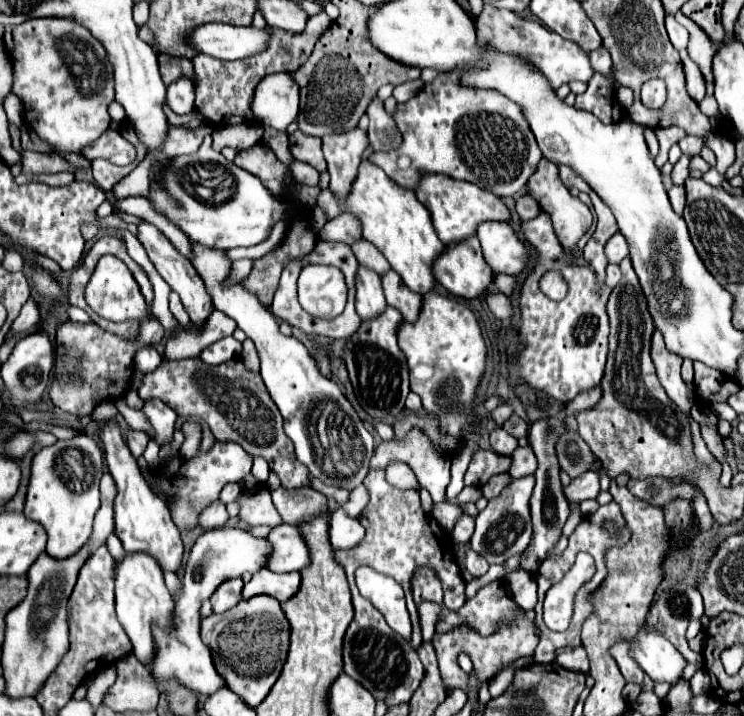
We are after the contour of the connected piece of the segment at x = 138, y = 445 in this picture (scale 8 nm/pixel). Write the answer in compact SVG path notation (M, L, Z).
M129 431L127 433L127 447L133 453L133 457L141 457L147 443L149 443L149 437L143 431Z

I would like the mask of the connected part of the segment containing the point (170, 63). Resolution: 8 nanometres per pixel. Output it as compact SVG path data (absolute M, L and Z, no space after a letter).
M159 55L159 69L161 69L161 79L165 85L175 81L181 75L187 75L193 79L193 65L189 59L175 59L173 55Z

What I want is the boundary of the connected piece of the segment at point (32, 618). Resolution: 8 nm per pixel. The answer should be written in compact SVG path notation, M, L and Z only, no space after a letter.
M109 473L101 479L101 509L95 515L93 535L89 543L69 559L53 559L43 553L27 571L29 591L27 597L7 613L5 617L5 641L3 641L3 677L5 677L5 695L9 699L35 697L53 669L59 665L61 655L69 651L69 621L67 621L67 599L75 587L77 573L85 559L91 555L95 547L107 541L107 535L113 533L113 499L115 499L115 483Z

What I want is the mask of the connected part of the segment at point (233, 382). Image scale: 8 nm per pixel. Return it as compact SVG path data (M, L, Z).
M233 357L221 365L207 365L197 359L163 361L153 373L143 379L139 387L139 397L161 399L179 417L195 419L209 425L217 441L239 443L249 455L261 455L267 459L269 467L279 475L281 485L287 489L309 485L309 471L301 465L293 451L293 441L285 437L283 421L277 405L269 397L261 375L249 371L241 357Z

